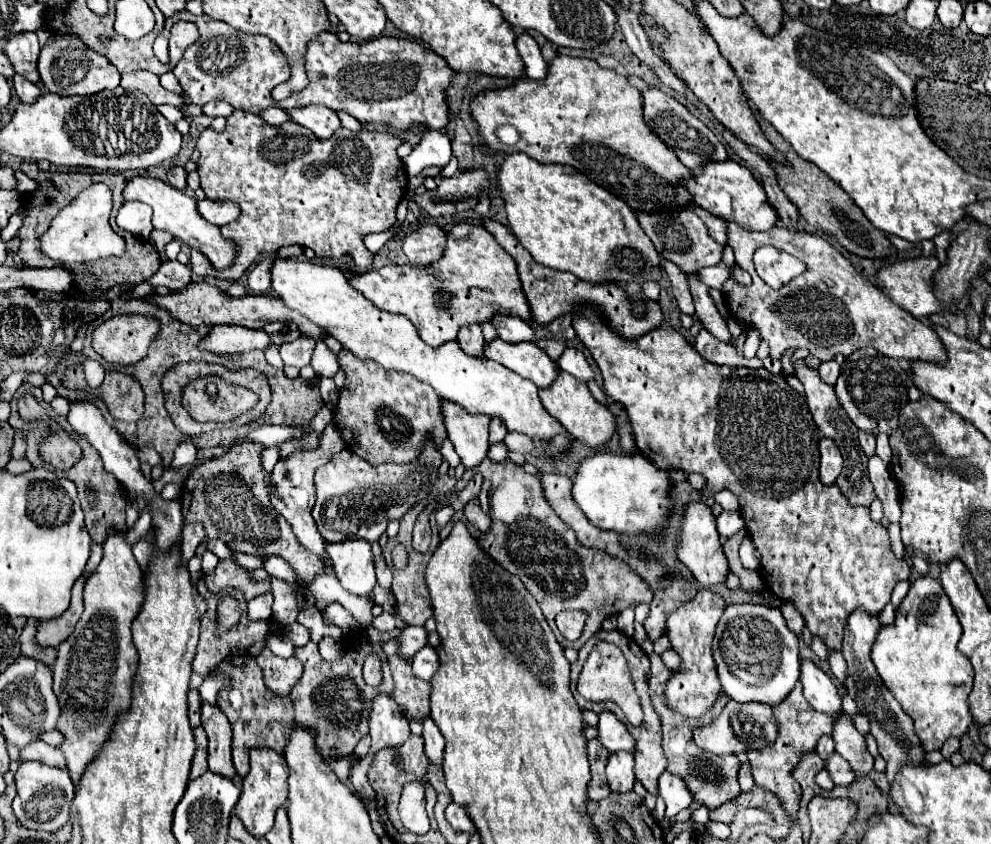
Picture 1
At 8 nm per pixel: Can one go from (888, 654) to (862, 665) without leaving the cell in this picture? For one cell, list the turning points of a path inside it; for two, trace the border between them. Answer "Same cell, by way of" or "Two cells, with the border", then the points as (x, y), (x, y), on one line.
Two cells, with the border (881, 626), (871, 649), (871, 659), (884, 686), (890, 690), (892, 696), (900, 703), (902, 710), (914, 721), (915, 730)

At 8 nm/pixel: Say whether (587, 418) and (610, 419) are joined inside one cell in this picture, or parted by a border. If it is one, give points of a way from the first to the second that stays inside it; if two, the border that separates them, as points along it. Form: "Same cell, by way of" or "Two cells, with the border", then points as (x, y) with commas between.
Same cell, by way of (597, 423)

